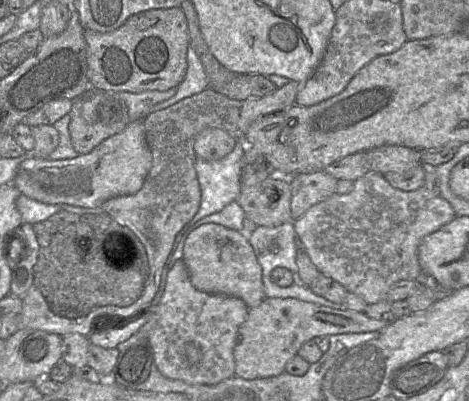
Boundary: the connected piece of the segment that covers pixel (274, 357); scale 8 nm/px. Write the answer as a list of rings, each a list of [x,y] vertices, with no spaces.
[[[264,298],[262,302],[249,308],[246,320],[239,327],[238,341],[234,348],[235,376],[245,379],[258,379],[280,375],[299,348],[310,340],[320,336],[344,333],[379,332],[388,325],[388,321],[368,317],[364,312],[348,309],[335,309],[305,302],[295,298]]]

